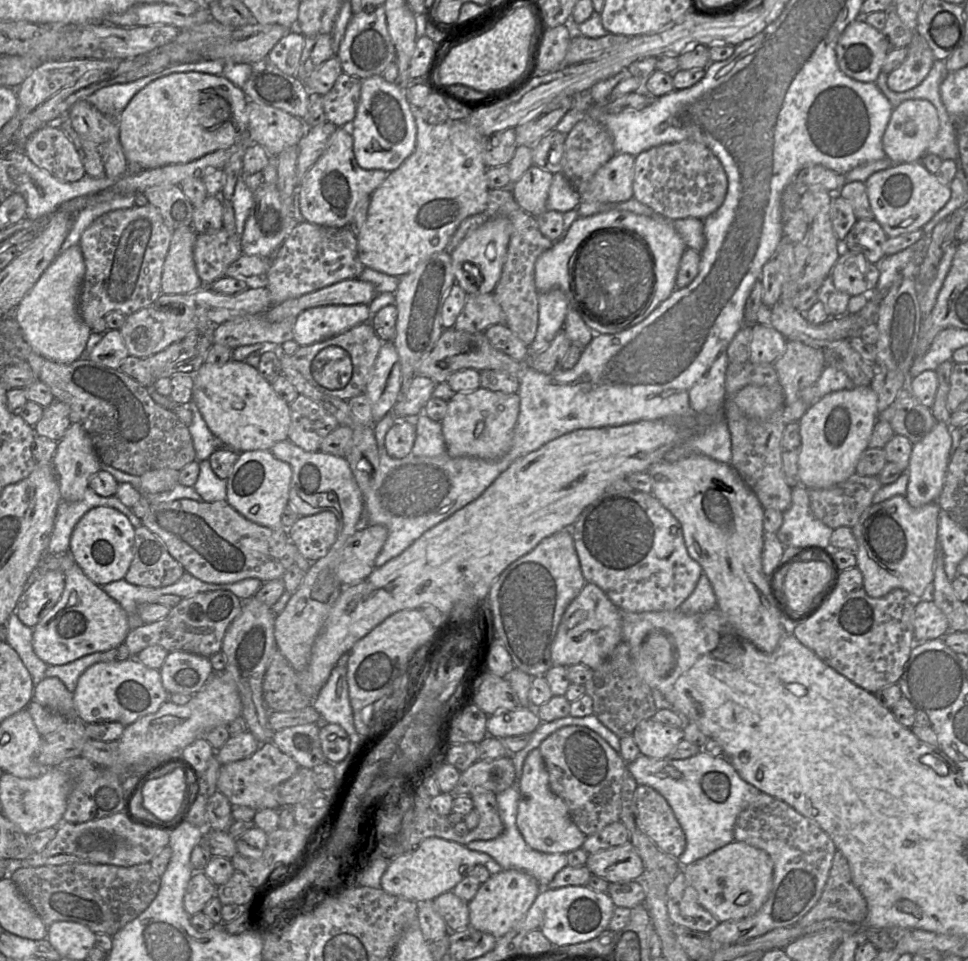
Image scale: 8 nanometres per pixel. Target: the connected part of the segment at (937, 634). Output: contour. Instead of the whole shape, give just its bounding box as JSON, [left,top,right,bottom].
[913,601,950,644]

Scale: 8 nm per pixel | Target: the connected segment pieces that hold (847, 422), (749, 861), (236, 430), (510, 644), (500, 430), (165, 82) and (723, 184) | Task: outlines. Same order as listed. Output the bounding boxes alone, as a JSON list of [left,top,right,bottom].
[[799,386,878,489],[681,841,773,923],[192,360,290,452],[485,528,585,677],[440,387,520,460],[118,73,248,170],[633,143,728,220]]

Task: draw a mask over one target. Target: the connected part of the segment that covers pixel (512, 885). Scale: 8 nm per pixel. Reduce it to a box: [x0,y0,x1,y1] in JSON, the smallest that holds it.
[468,870,540,939]

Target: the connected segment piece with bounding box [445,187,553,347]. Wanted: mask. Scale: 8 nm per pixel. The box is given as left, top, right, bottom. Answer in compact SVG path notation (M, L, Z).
M511 187L489 190L487 208L479 214L467 217L460 223L445 251L452 254L468 235L494 217L508 218L513 230L501 278L493 294L504 313L504 325L527 347L530 347L535 339L539 324L539 292L534 280L535 262L543 252L553 245L553 242L541 233L537 219L520 208L513 197Z

